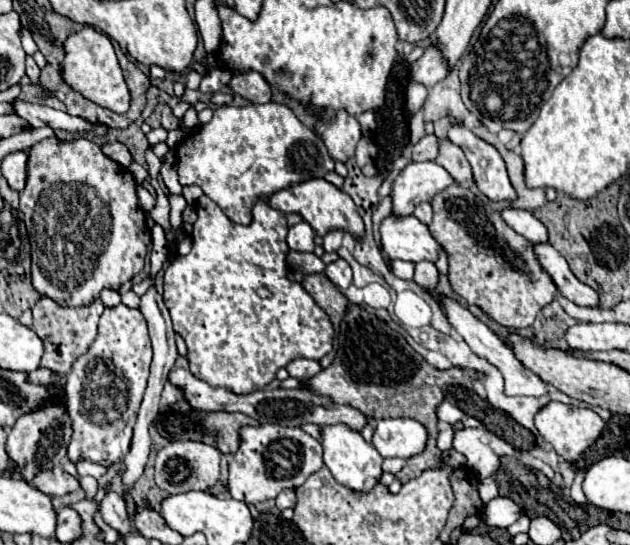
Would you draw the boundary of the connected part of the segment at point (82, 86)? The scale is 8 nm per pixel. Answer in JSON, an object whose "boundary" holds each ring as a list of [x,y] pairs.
{"boundary":[[[85,26],[83,30],[67,38],[65,60],[63,60],[63,80],[73,90],[81,92],[85,98],[93,100],[103,108],[109,108],[117,114],[125,114],[129,110],[129,90],[125,84],[121,66],[117,62],[113,44],[105,34],[97,32],[91,26]]]}

